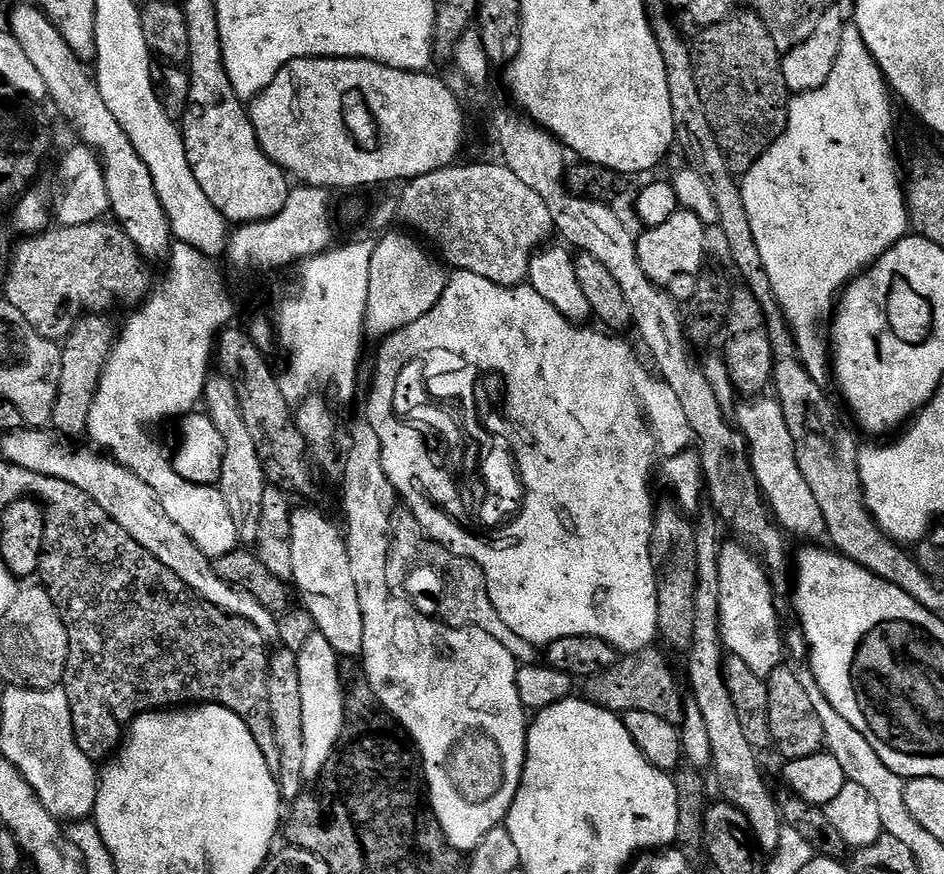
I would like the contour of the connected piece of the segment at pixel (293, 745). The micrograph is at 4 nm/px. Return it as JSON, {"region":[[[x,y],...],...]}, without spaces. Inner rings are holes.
{"region":[[[283,646],[268,657],[266,694],[270,694],[270,718],[274,722],[274,742],[278,742],[278,770],[276,783],[280,785],[280,798],[284,802],[301,799],[300,791],[306,787],[304,771],[304,737],[302,735],[302,678],[298,678],[296,653]]]}

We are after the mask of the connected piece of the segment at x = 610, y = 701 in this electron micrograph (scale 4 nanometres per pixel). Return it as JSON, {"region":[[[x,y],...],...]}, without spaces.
{"region":[[[653,646],[625,655],[617,659],[616,664],[610,666],[610,670],[602,670],[602,674],[587,677],[583,681],[583,695],[591,704],[608,712],[623,714],[630,710],[646,710],[646,714],[658,714],[658,718],[666,718],[666,722],[683,725],[686,692],[682,684],[680,689],[667,658],[658,648]]]}

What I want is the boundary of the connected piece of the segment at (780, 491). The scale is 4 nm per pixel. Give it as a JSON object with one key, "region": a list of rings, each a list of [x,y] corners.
{"region":[[[744,398],[734,408],[734,424],[748,444],[748,457],[752,463],[752,473],[760,487],[760,495],[766,501],[768,512],[789,537],[797,536],[804,540],[800,542],[823,541],[826,522],[810,486],[806,486],[806,478],[802,478],[802,470],[798,470],[794,438],[790,438],[790,426],[786,426],[782,406],[774,398],[764,399]]]}

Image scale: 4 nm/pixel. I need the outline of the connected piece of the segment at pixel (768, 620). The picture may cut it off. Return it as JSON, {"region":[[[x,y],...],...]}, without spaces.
{"region":[[[725,543],[720,550],[720,557],[718,558],[718,594],[720,595],[720,636],[724,639],[724,647],[731,655],[742,658],[742,662],[746,662],[746,666],[750,666],[750,670],[754,670],[754,674],[758,674],[758,678],[767,681],[770,674],[774,674],[774,670],[781,667],[786,660],[786,640],[782,635],[782,628],[780,632],[780,616],[776,613],[776,604],[772,598],[774,597],[774,589],[771,580],[768,579],[768,573],[764,571],[764,565],[760,563],[759,559],[754,555],[752,548],[745,546],[743,543],[738,544]]]}

